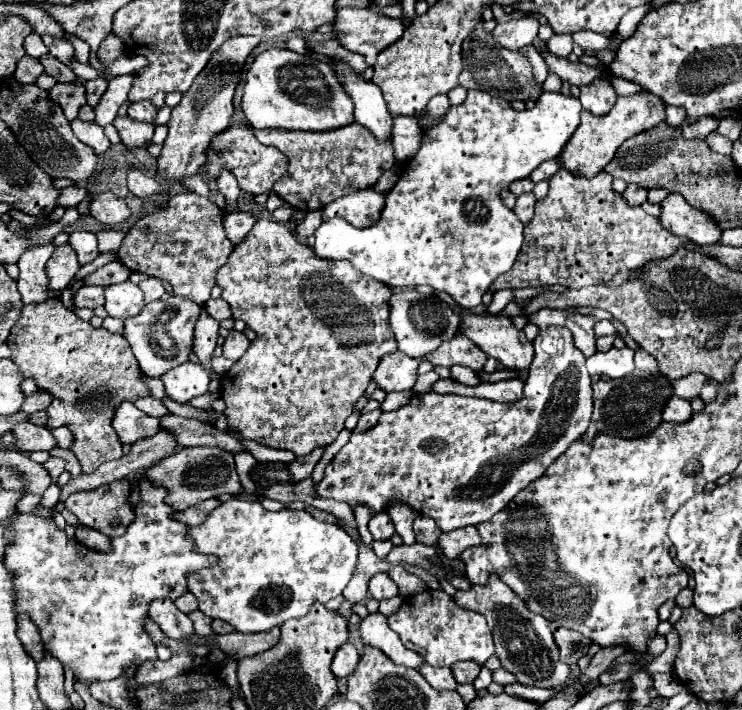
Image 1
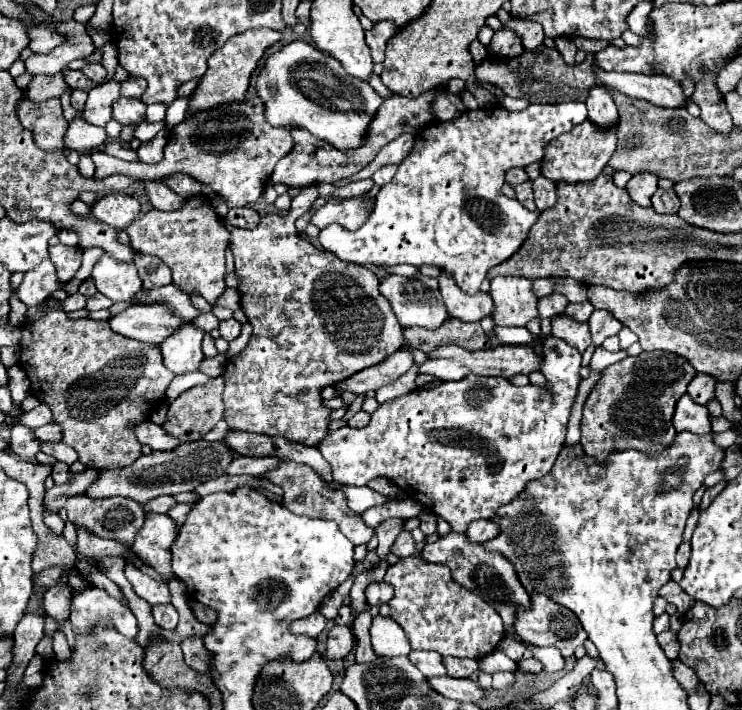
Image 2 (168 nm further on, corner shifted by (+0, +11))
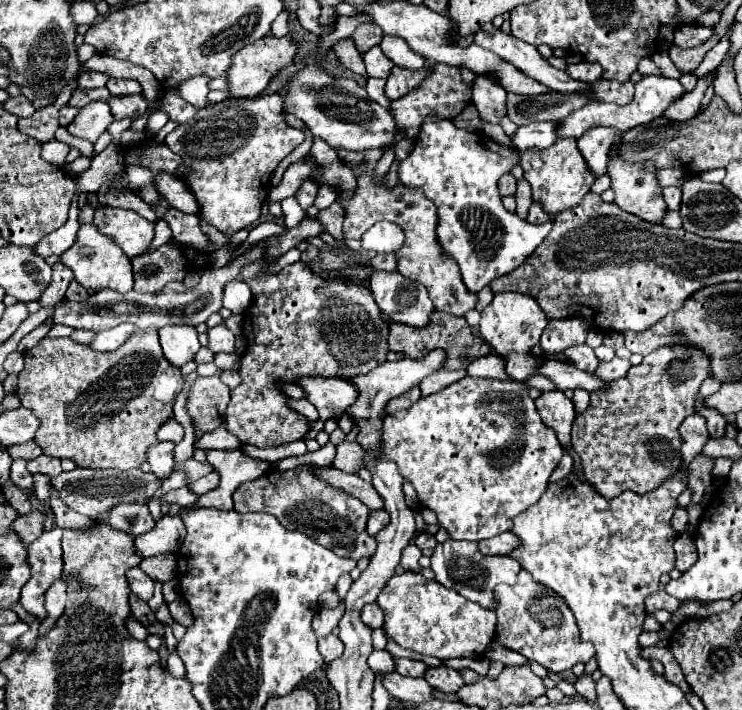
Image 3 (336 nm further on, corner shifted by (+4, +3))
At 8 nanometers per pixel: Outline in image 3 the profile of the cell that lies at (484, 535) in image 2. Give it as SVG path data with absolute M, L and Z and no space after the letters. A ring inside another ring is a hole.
M502 533L488 541L478 541L478 549L484 555L508 555L512 549L516 549L516 545L520 545L520 541L514 537L514 533Z

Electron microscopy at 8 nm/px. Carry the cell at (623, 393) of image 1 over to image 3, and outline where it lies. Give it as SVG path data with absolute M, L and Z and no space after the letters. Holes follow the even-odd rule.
M676 345L676 349L658 349L656 353L646 355L640 365L630 367L626 377L612 381L606 389L590 393L590 405L574 419L572 425L572 449L582 461L584 477L600 495L612 499L626 489L646 493L676 473L682 463L678 425L684 421L684 417L694 413L694 399L698 395L700 383L706 377L708 355L700 353L700 349L684 349L684 345Z

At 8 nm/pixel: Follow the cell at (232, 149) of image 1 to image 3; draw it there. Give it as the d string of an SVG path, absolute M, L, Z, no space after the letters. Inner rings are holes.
M272 93L272 95L260 95L256 99L232 99L232 101L226 99L208 105L200 109L196 117L192 117L192 121L182 123L172 133L168 133L164 145L174 153L178 153L184 165L190 169L188 177L184 177L184 183L196 195L202 213L200 217L210 225L216 225L216 229L232 235L234 231L244 229L258 221L260 207L266 201L270 191L270 177L274 169L302 141L304 141L304 133L292 129L284 121L284 117L280 117L280 95Z

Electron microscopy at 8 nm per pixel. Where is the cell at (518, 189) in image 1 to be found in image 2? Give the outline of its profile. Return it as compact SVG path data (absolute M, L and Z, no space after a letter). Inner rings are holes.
M514 167L514 169L506 171L506 181L508 181L512 187L516 187L516 185L520 185L520 183L528 181L528 175L526 175L526 171L524 171L524 169Z

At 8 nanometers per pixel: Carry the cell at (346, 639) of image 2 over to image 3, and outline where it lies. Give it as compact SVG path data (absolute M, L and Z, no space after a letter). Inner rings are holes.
M326 635L326 637L320 637L318 639L318 649L320 649L320 653L322 653L322 657L324 657L324 663L328 665L328 663L332 663L334 659L338 659L340 657L340 653L342 653L342 649L344 649L344 645L342 645L342 641L336 637L336 635Z

